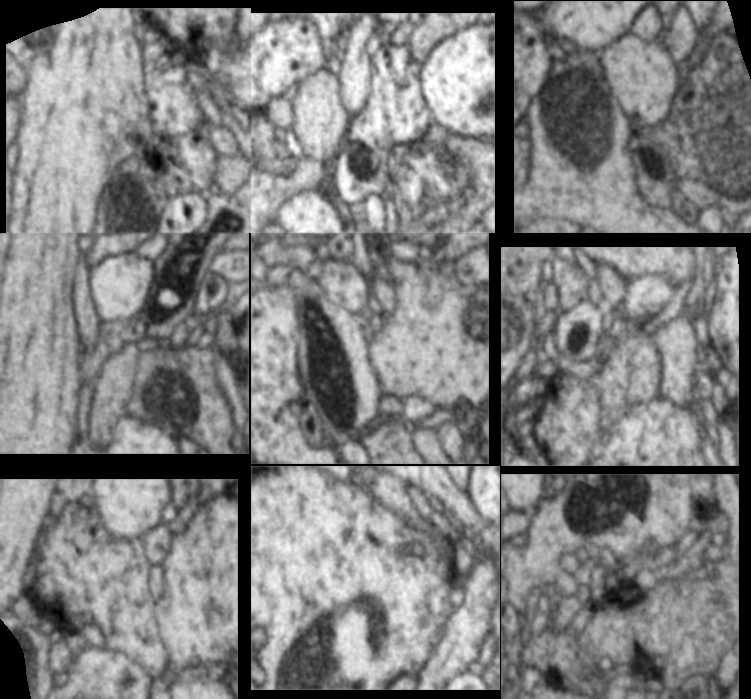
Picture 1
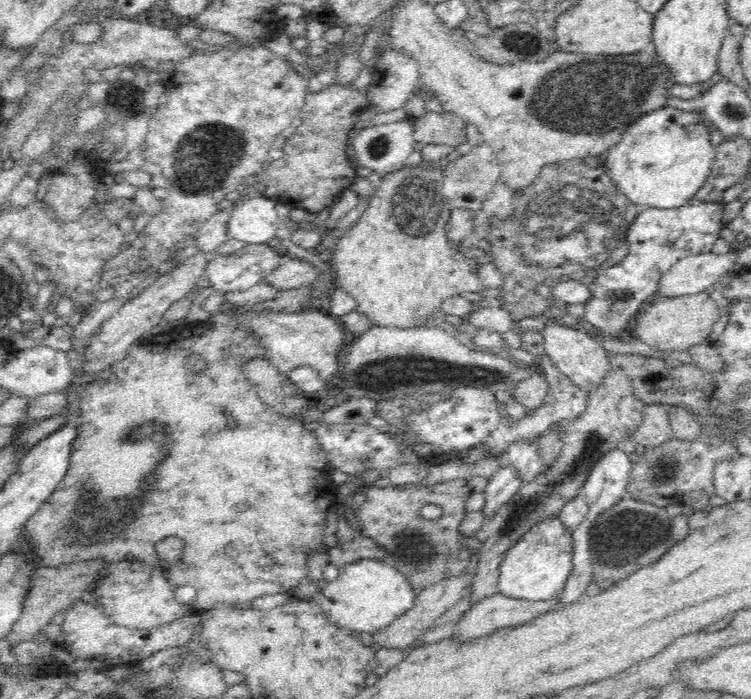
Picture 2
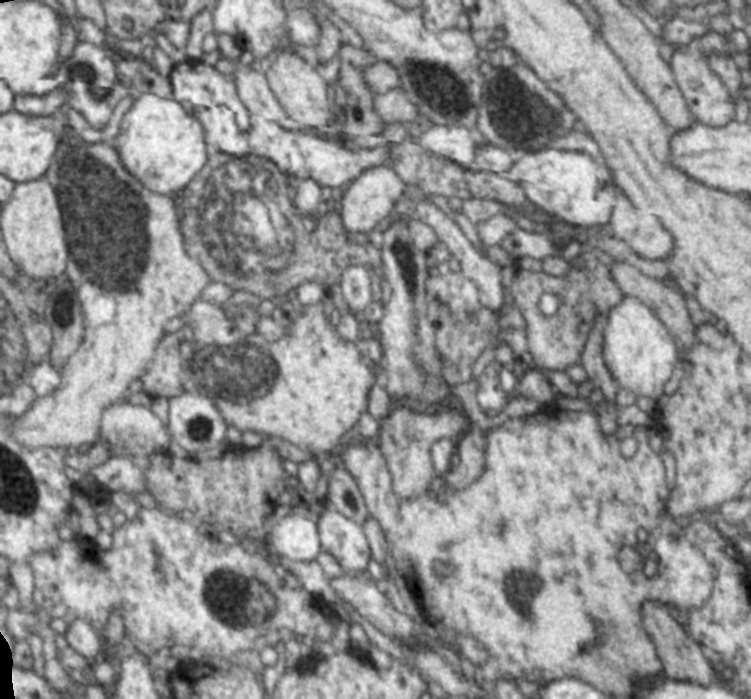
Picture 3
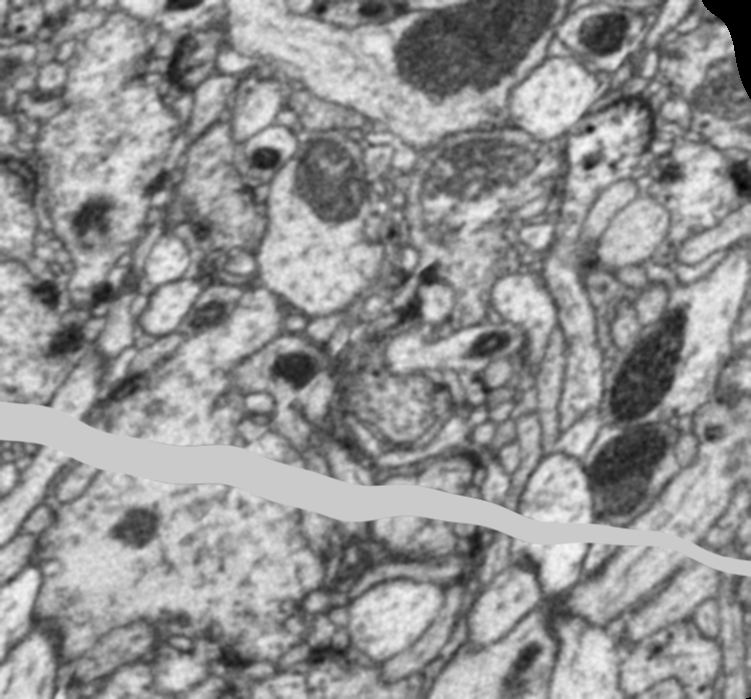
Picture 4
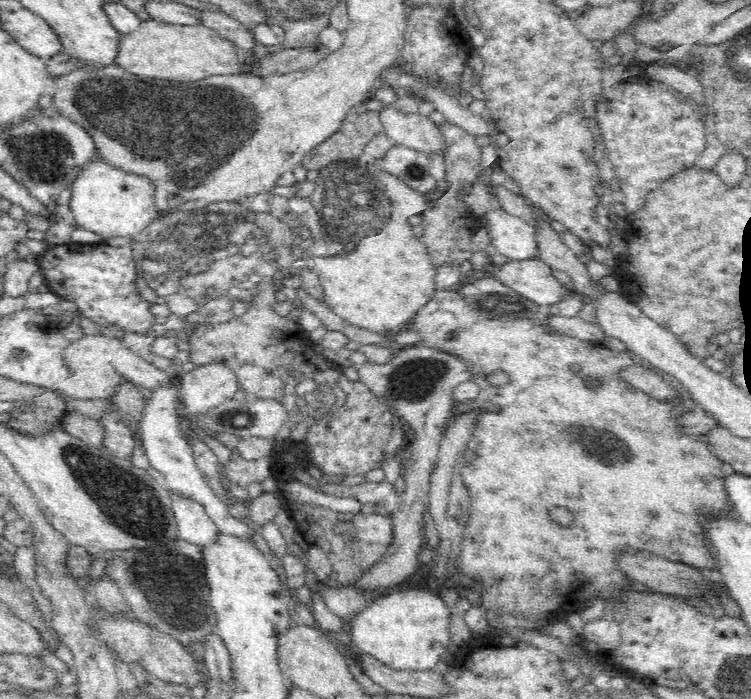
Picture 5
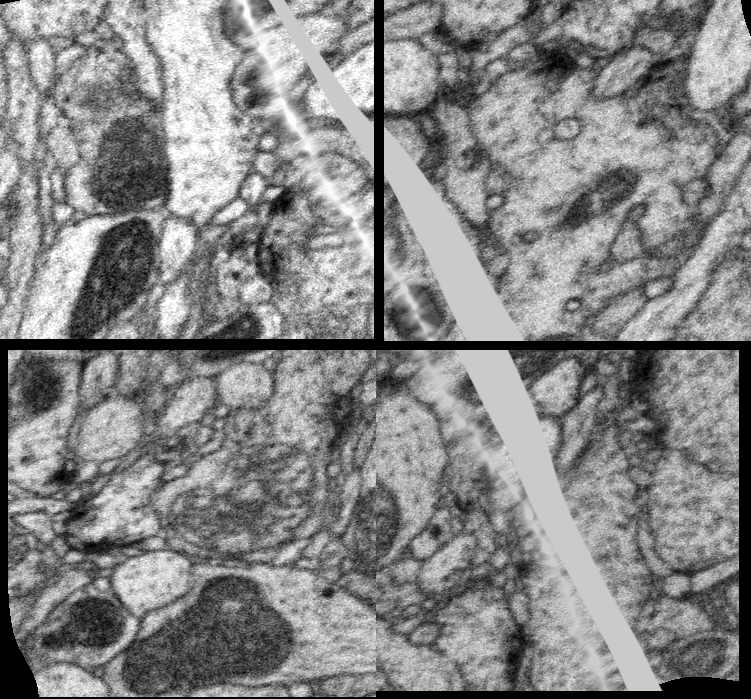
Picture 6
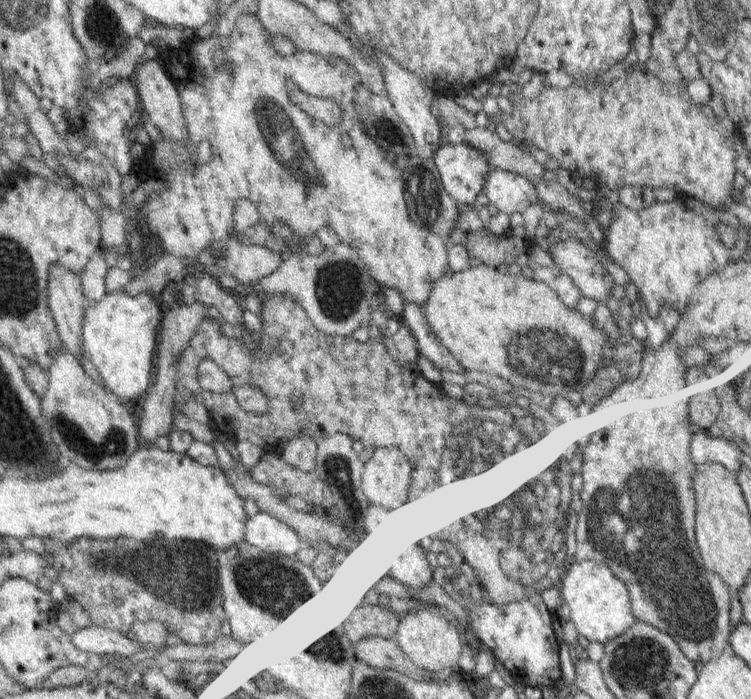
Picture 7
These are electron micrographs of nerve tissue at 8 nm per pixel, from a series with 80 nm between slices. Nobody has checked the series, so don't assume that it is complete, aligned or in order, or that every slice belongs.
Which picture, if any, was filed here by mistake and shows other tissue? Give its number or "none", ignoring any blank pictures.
none

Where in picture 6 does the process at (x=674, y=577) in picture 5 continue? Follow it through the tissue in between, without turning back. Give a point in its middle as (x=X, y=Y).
(x=615, y=77)

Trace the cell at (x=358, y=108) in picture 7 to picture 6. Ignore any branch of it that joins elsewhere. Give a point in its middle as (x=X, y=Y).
(x=610, y=320)

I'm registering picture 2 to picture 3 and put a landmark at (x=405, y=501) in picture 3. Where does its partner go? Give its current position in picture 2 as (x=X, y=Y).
(x=267, y=332)

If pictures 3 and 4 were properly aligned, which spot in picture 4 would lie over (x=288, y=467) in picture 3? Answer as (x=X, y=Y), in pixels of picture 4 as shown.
(x=238, y=244)

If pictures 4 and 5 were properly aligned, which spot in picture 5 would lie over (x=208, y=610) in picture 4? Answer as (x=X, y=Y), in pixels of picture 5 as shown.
(x=582, y=559)

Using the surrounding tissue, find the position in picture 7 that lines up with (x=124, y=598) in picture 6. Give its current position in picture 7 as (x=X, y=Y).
(x=616, y=632)

